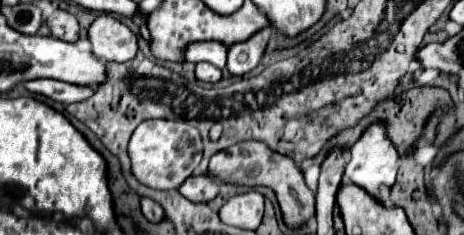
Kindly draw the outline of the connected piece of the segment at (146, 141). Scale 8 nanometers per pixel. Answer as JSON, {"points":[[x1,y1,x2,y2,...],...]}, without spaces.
{"points":[[147,120,133,132,129,156,133,162,133,176,141,184,155,190,173,190,179,188,199,166,203,158,203,142,199,130,183,120]]}

